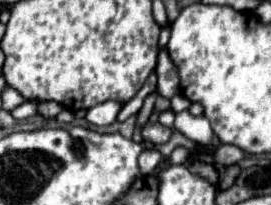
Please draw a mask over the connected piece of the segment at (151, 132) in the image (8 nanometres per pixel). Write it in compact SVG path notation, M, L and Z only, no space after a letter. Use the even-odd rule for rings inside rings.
M147 122L141 130L141 136L143 136L145 142L151 142L151 144L157 146L157 144L163 144L171 138L171 130L161 126L159 122Z

